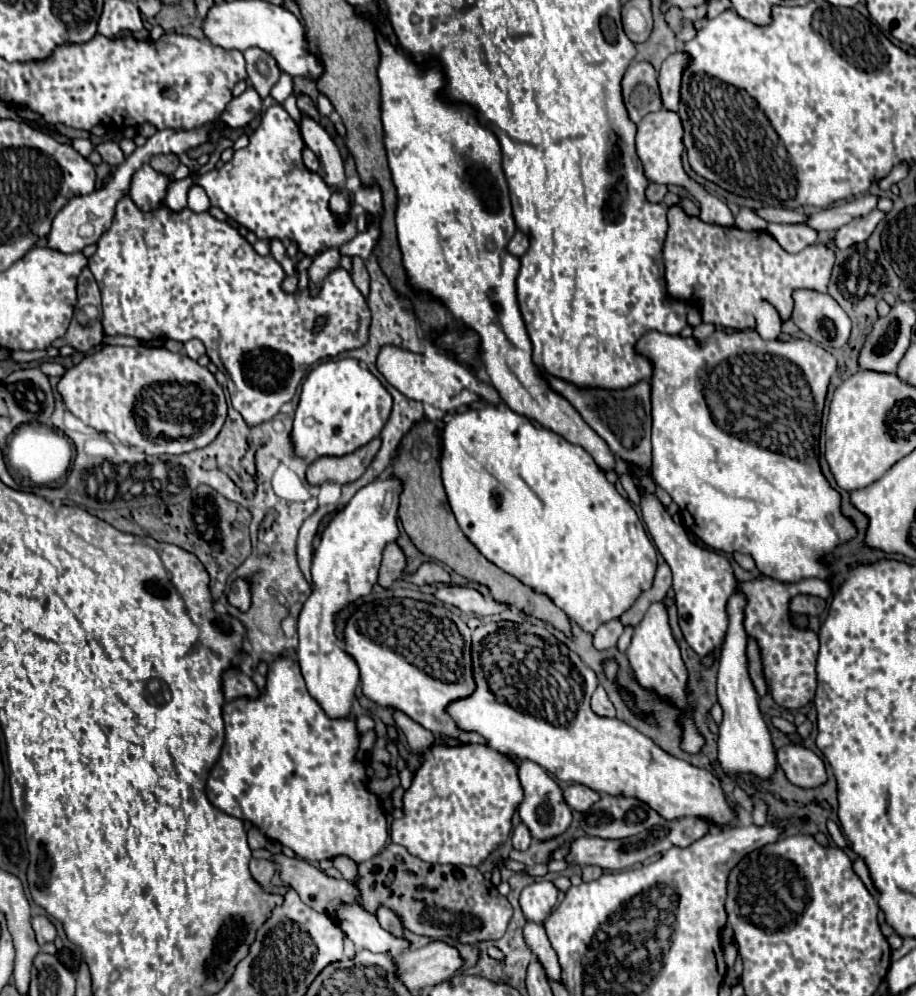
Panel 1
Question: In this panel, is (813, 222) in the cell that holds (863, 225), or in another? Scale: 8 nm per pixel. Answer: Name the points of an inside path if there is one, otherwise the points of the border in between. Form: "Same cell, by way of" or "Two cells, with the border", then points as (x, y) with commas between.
Two cells, with the border (834, 233), (841, 226), (847, 225), (849, 222), (854, 221), (855, 218), (864, 216), (871, 212), (871, 210), (876, 209)

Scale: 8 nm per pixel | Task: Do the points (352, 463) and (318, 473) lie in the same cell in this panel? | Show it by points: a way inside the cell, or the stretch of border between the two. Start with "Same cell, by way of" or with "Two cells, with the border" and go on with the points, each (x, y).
Same cell, by way of (332, 470)

